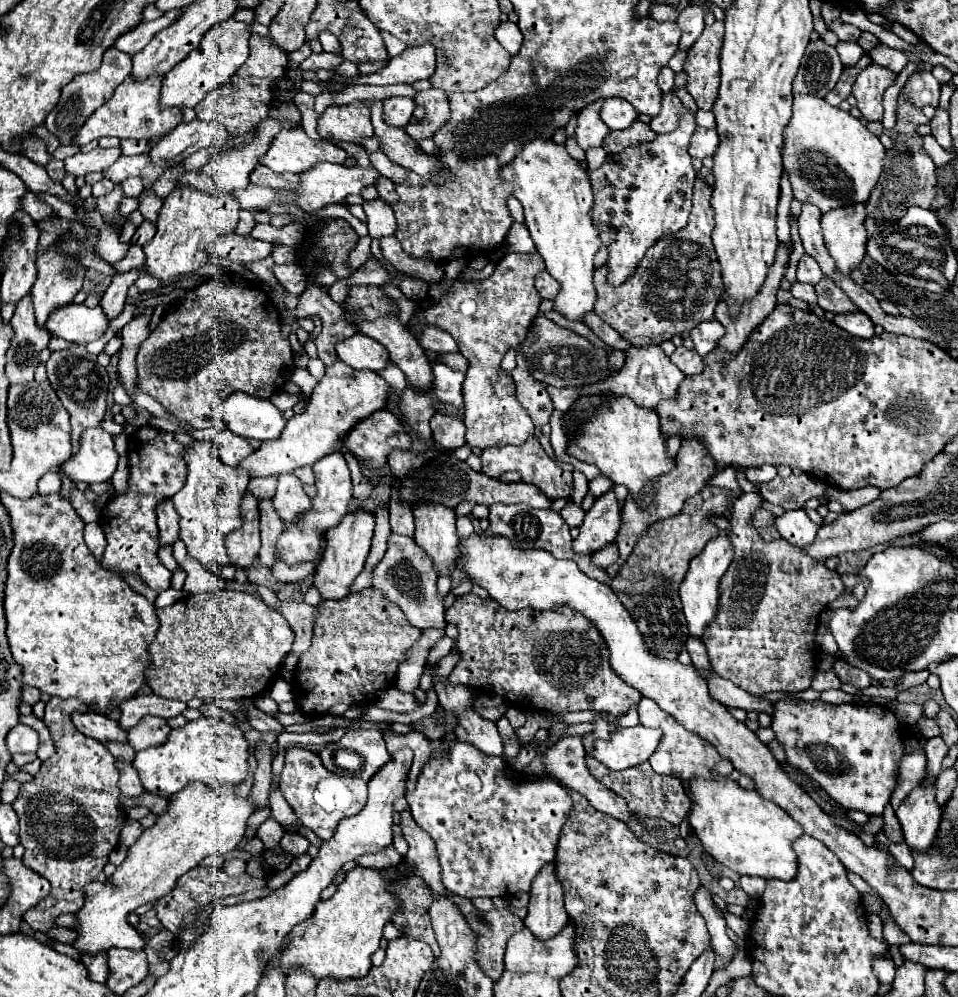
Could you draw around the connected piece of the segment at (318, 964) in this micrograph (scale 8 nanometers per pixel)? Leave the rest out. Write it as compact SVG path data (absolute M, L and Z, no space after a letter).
M356 867L346 873L346 879L338 885L332 899L320 901L316 905L314 917L296 925L290 933L290 943L286 953L270 961L288 975L292 969L310 971L316 981L322 979L358 979L366 977L372 967L372 953L378 949L382 939L382 929L398 909L398 899L386 889L390 881L384 879L378 869Z

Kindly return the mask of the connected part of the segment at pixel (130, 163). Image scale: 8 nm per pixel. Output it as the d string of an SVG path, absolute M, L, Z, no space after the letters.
M140 153L140 155L120 155L120 159L102 171L102 175L106 179L110 179L112 183L120 183L126 177L140 177L140 171L150 165L150 155L148 153Z

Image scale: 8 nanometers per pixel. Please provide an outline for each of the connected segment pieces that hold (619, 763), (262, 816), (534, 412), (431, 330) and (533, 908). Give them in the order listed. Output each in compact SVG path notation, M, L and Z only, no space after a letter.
M644 725L618 729L610 741L596 741L592 757L602 761L614 771L622 771L648 761L662 739L660 729L650 729Z
M268 805L262 807L262 809L256 809L256 811L250 815L250 819L248 819L248 827L250 827L250 829L258 829L268 817L270 817L270 807L268 807Z
M516 351L516 361L518 361L518 367L512 371L512 377L516 381L516 397L520 405L530 413L534 425L540 429L550 419L550 413L554 409L552 399L546 387L534 381L530 373L526 373L526 365L524 365L526 361L520 357L520 351Z
M426 327L422 331L422 335L418 337L418 343L424 349L430 349L434 353L458 353L458 345L452 339L452 335L448 335L442 329L436 329L436 327Z
M546 865L532 885L528 915L524 919L526 929L540 941L548 941L556 937L564 925L568 923L568 915L564 911L564 891L560 881L556 879L554 865Z

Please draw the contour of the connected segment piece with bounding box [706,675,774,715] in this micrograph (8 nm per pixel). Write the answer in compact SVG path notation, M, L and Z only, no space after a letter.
M718 675L706 677L706 681L708 681L710 695L726 707L740 707L746 711L768 713L768 715L772 715L772 711L774 711L774 703L768 701L766 697L754 697L754 695L746 693L744 689L740 689L738 685L730 683Z

